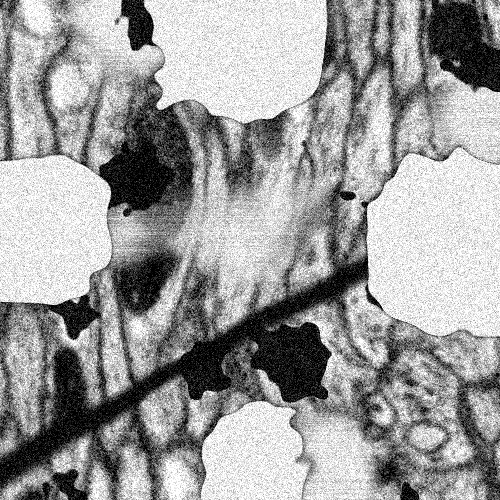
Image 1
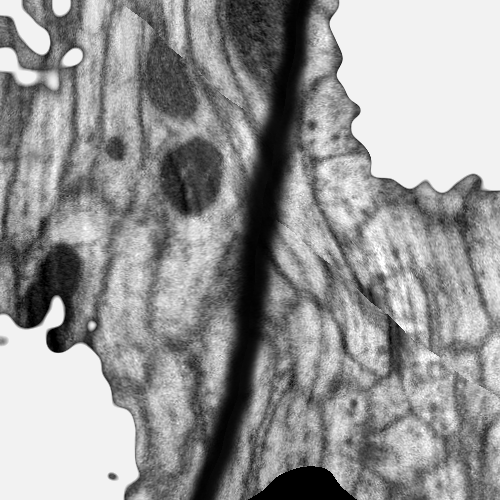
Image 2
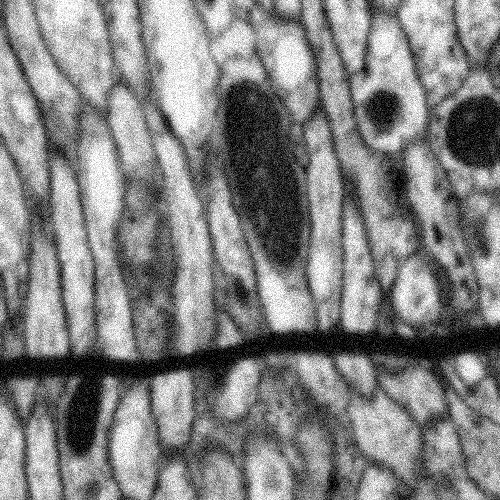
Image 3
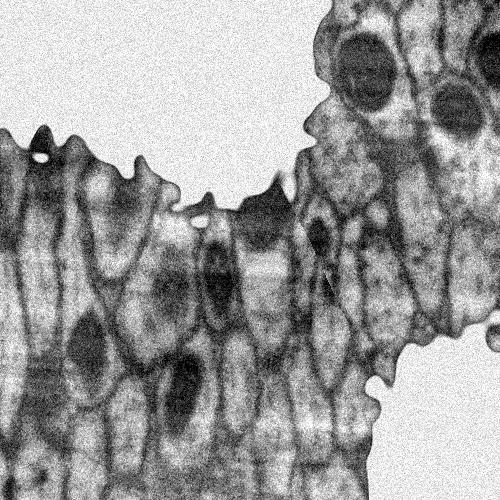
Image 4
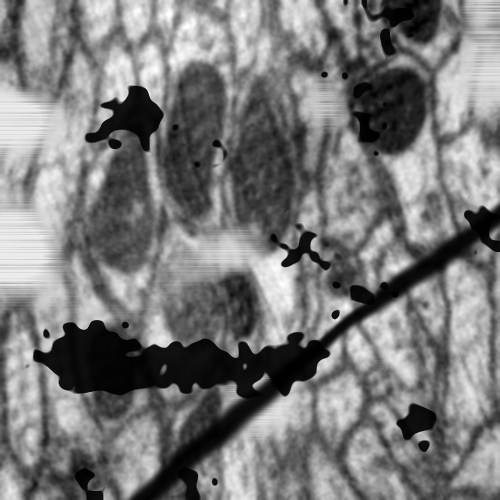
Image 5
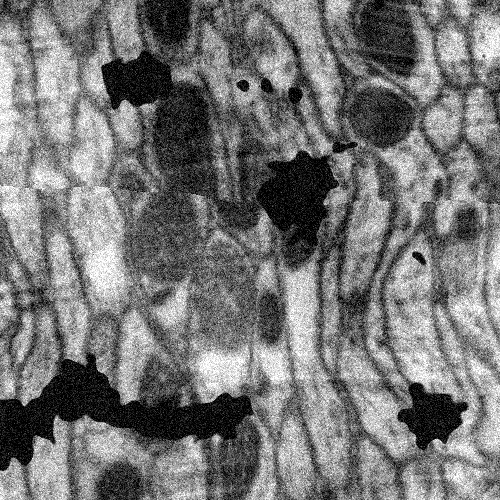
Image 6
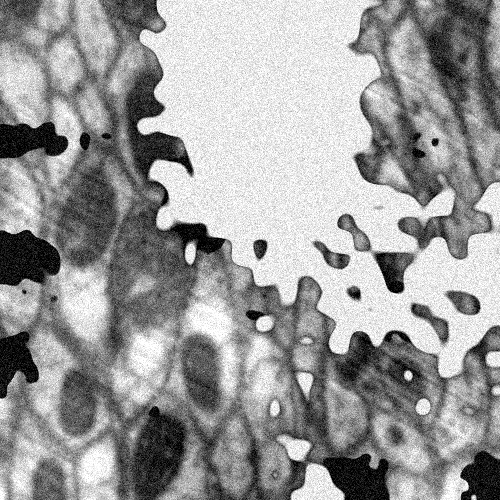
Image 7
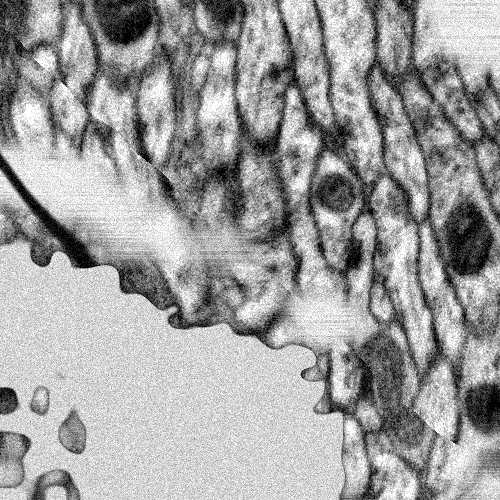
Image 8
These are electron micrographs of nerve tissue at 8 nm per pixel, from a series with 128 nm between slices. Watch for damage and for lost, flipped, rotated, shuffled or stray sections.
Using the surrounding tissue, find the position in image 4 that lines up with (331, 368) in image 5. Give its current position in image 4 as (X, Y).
(343, 410)

